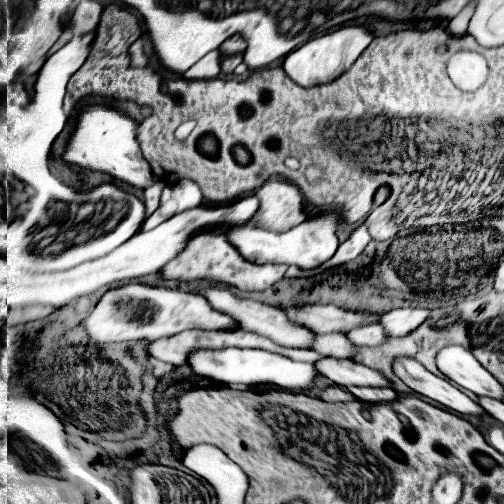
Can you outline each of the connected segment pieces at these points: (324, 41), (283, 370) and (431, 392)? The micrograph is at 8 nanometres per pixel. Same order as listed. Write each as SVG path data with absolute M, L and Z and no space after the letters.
M341 26L339 30L317 36L305 42L303 46L299 46L297 50L293 50L291 54L287 54L283 62L283 70L295 84L305 88L333 82L337 76L341 76L345 70L351 68L351 64L361 56L361 52L371 44L371 40L373 34L363 26Z
M241 348L201 350L201 352L193 352L187 358L187 364L191 366L191 370L195 374L217 380L221 384L233 384L233 382L241 382L241 384L247 384L247 386L275 384L283 390L303 390L317 378L313 364L293 362L285 356L271 354L271 352L265 352L265 350L241 350Z
M399 356L399 358L393 360L391 366L393 366L395 376L399 380L403 380L413 392L439 402L447 410L453 410L457 414L483 414L483 408L477 402L467 398L461 390L457 390L445 378L431 374L415 358Z

